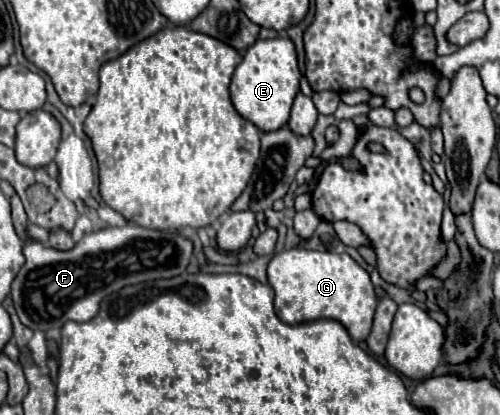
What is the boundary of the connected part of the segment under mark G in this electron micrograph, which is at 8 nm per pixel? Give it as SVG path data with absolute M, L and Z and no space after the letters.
M290 248L274 254L268 262L268 284L274 290L274 308L282 322L302 324L320 318L340 322L354 342L368 338L378 298L364 268L348 254Z

